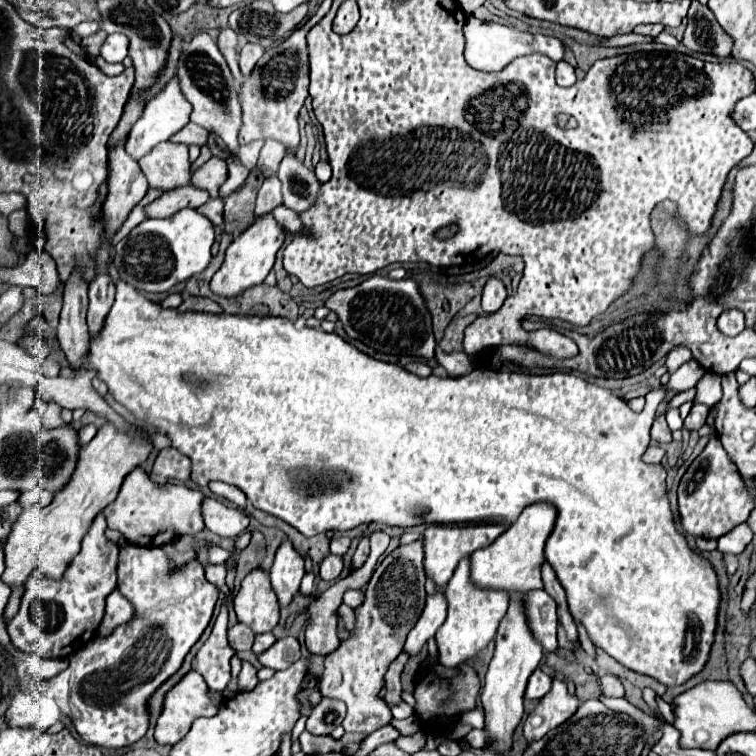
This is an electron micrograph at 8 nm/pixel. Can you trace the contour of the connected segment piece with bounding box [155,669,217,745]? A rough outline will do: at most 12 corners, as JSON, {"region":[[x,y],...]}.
{"region":[[191,669],[165,695],[155,741],[175,745],[213,717],[205,679]]}

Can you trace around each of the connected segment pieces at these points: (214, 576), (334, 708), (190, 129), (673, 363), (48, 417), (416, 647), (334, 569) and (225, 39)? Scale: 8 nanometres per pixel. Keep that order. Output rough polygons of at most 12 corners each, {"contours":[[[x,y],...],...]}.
{"contours":[[[205,565],[205,575],[221,593],[227,593],[225,573],[227,565]],[[323,697],[307,731],[329,735],[345,719],[345,703]],[[185,125],[171,141],[187,145],[205,145],[209,131],[201,125]],[[677,347],[667,357],[667,373],[691,359],[689,349]],[[49,403],[45,415],[41,417],[47,429],[61,427],[57,403]],[[441,589],[409,631],[405,653],[419,655],[445,621],[447,603]],[[329,555],[321,563],[321,579],[335,581],[343,571],[343,561]],[[223,29],[217,43],[225,49],[237,47],[237,33]]]}

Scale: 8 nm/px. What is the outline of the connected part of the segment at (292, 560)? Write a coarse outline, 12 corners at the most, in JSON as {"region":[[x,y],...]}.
{"region":[[285,539],[269,571],[279,607],[299,593],[303,557]]}

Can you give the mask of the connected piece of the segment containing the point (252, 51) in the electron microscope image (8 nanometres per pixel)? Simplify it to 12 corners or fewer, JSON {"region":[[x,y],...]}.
{"region":[[261,45],[241,47],[239,67],[245,77],[261,59]]}

